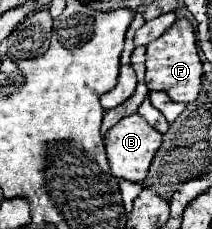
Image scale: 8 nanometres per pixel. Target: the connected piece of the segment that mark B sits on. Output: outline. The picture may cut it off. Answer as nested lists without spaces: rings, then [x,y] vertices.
[[[131,114],[131,116],[121,118],[105,134],[105,150],[107,150],[111,174],[115,178],[123,178],[123,180],[129,180],[129,182],[143,182],[159,146],[161,146],[161,134],[155,132],[143,116]]]

